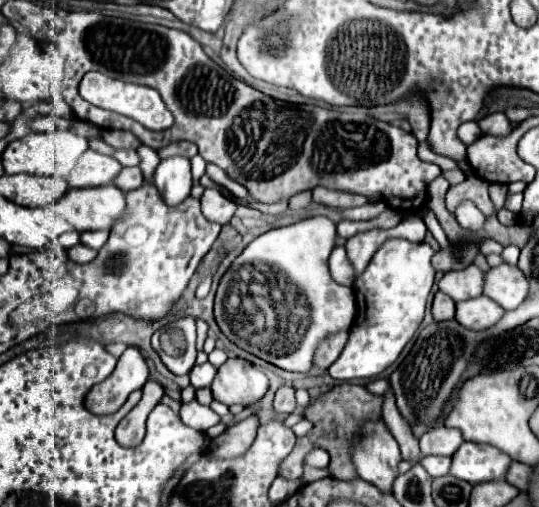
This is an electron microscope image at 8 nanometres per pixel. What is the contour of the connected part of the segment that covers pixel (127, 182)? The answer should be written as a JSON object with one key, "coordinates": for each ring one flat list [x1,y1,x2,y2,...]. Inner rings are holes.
{"coordinates":[[133,166,133,168,123,168,119,172,119,176,115,178,115,186,121,188,123,192,131,192,131,190,137,190,145,184,145,178,143,178,143,172,139,166]]}

